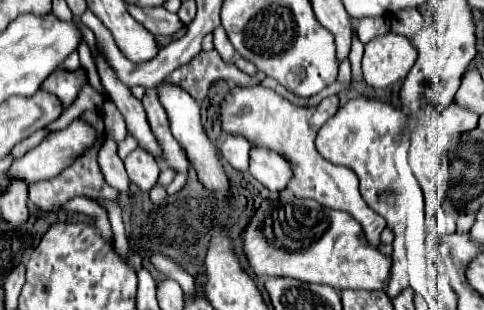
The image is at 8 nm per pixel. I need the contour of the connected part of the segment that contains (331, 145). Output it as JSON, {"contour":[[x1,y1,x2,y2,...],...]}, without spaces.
{"contour":[[366,98,348,100,340,112,330,118,316,136,316,150,330,160,332,164,342,164,356,172,360,178,360,192,366,204,386,218,388,226,392,226,394,238,394,270,400,270,400,264,406,264,406,248,404,248,404,228,406,228,406,214,398,192,398,172,394,166,394,152,398,150,396,138,398,130,402,130,402,110]]}

